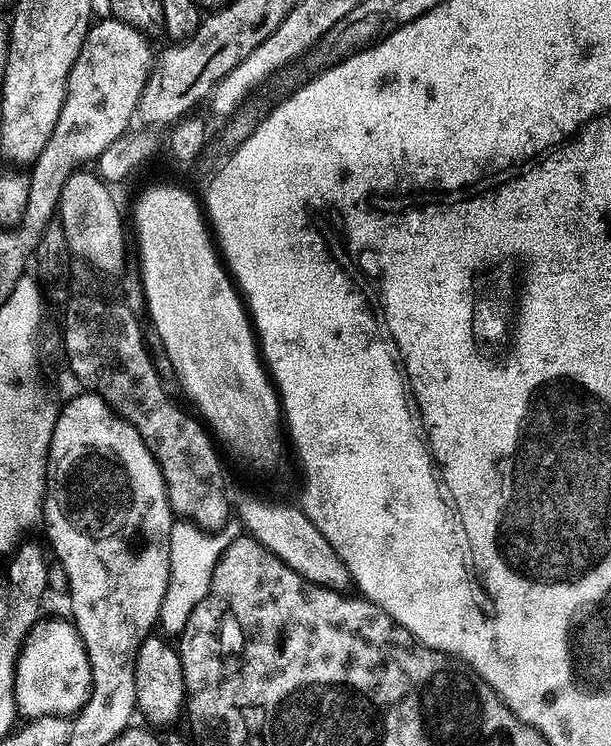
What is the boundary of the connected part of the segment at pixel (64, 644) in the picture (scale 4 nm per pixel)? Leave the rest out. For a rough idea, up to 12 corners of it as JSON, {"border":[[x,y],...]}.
{"border":[[41,618],[16,658],[24,718],[68,714],[92,694],[71,619]]}

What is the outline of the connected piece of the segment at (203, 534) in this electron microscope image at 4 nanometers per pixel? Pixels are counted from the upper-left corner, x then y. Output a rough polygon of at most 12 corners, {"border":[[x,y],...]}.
{"border":[[173,523],[158,621],[179,634],[210,590],[223,535]]}

